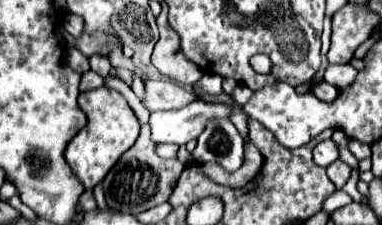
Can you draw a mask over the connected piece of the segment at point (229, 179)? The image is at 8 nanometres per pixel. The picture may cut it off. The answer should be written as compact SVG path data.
M245 143L244 149L244 165L236 173L228 173L218 165L202 165L204 173L222 187L244 187L260 173L260 165L262 165L262 155L252 143Z

